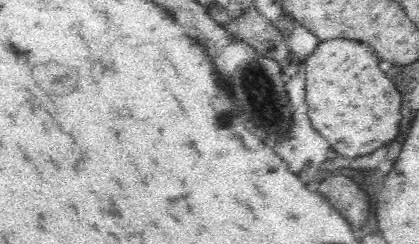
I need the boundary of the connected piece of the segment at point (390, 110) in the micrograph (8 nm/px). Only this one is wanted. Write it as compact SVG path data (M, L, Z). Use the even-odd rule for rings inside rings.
M334 38L324 40L320 46L310 54L306 60L306 104L308 104L308 116L312 120L312 126L332 144L332 150L341 156L354 158L374 152L376 148L382 148L386 142L394 140L400 132L400 120L402 120L402 91L388 78L380 66L378 58L366 44L358 40L346 40L346 38Z

